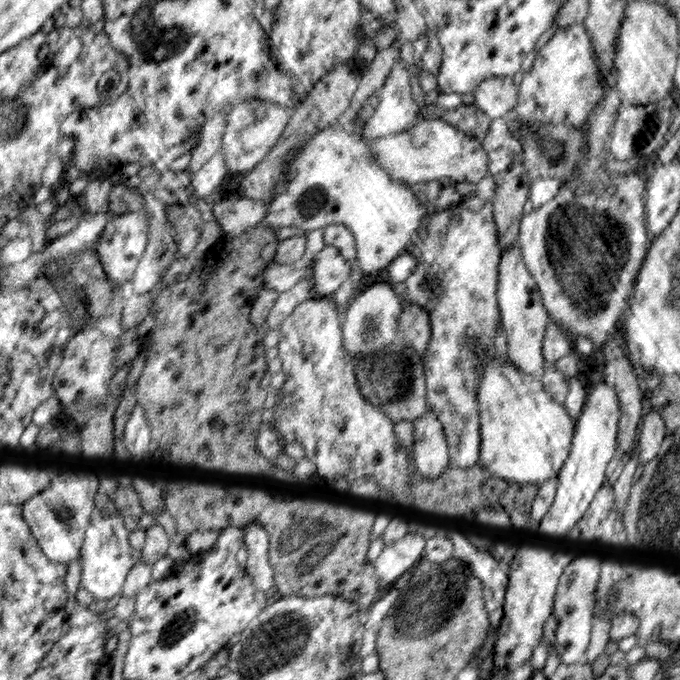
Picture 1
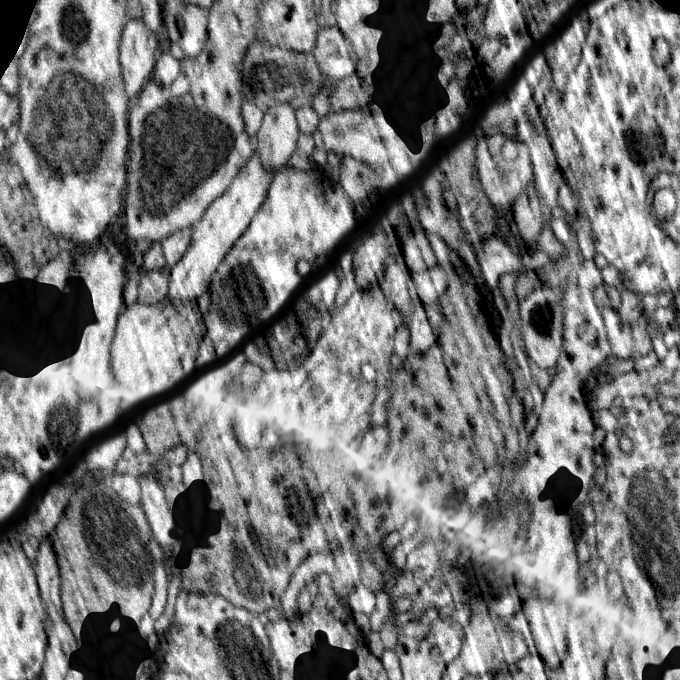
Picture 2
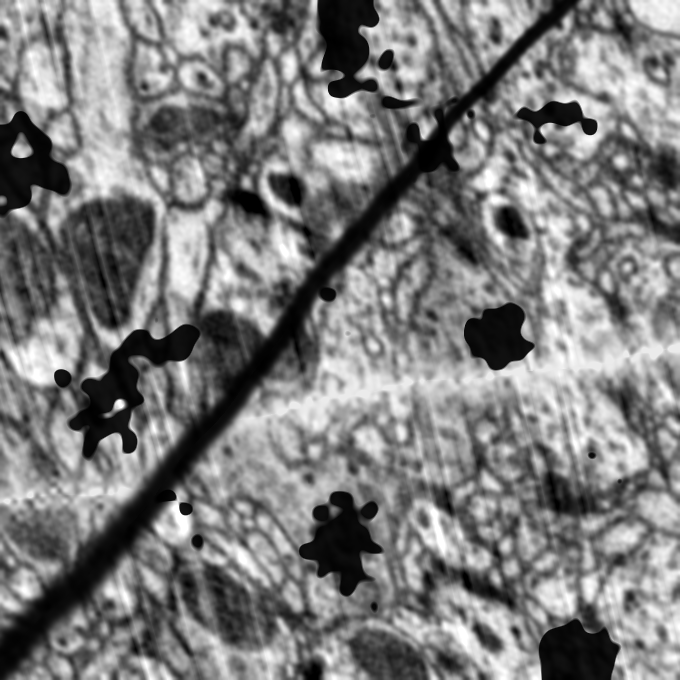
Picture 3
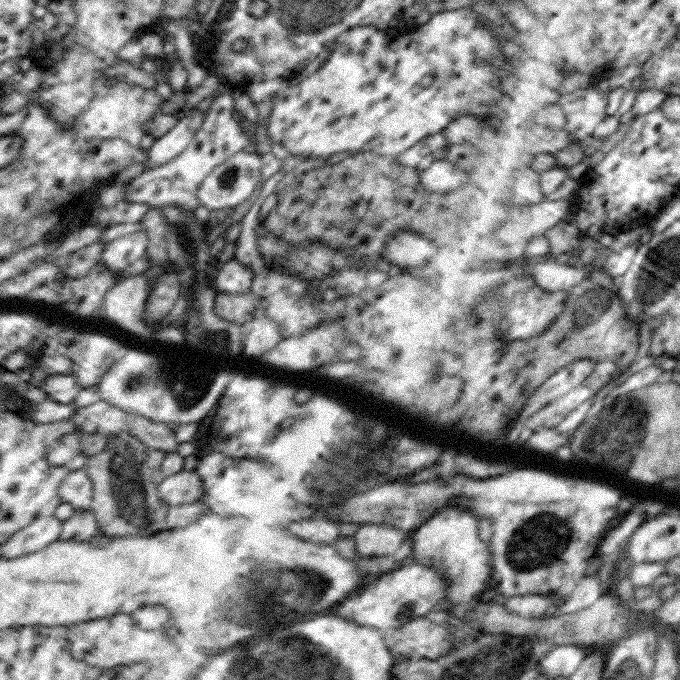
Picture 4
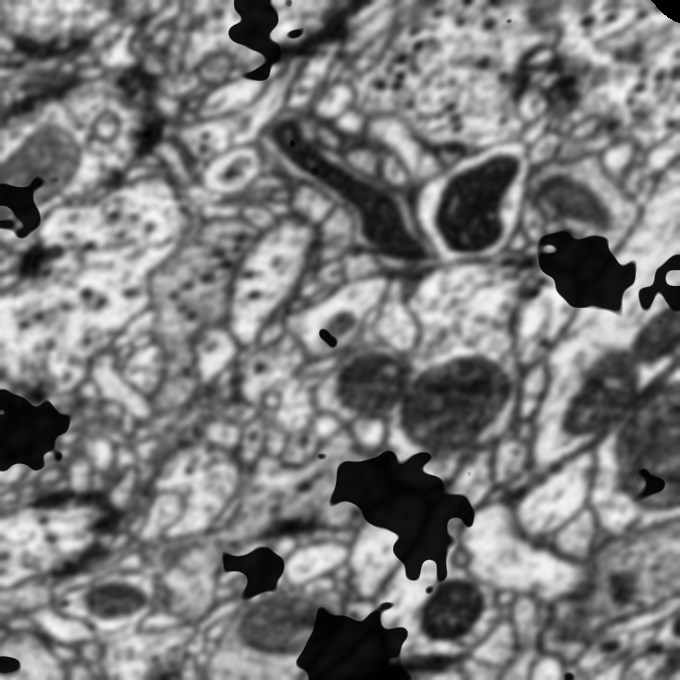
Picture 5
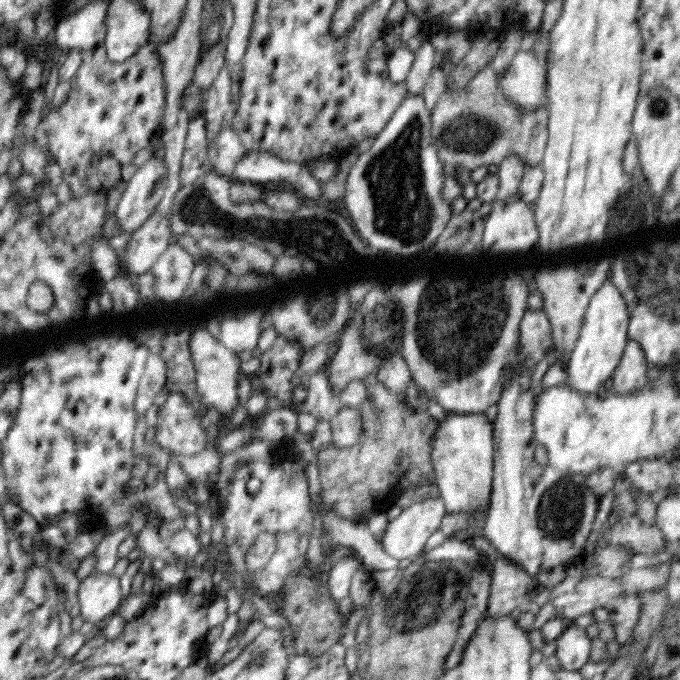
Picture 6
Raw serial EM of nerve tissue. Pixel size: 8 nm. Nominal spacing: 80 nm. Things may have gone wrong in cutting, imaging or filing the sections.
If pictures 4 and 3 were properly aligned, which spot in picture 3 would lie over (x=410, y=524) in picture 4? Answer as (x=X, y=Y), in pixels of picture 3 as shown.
(x=175, y=423)

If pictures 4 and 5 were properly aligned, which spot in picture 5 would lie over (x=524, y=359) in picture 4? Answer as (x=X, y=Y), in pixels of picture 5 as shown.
(x=246, y=512)

